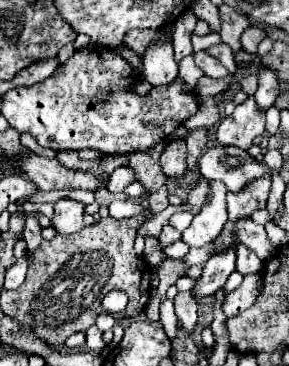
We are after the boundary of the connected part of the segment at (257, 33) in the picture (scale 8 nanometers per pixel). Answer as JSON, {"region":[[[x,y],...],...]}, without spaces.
{"region":[[[251,24],[243,34],[241,34],[241,46],[243,46],[243,50],[245,52],[251,52],[251,54],[255,54],[257,52],[257,44],[265,38],[267,34],[265,34],[265,30],[261,28],[261,26],[255,26],[255,24]]]}

